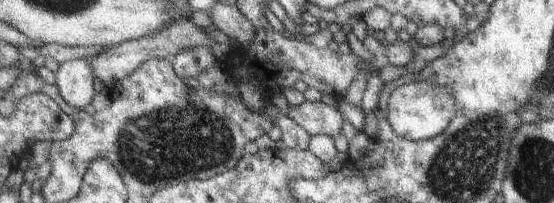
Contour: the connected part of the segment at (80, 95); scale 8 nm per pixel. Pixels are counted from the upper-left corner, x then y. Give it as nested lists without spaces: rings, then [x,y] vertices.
[[[68,59],[59,63],[55,73],[55,84],[64,103],[74,109],[83,109],[95,94],[94,75],[90,65],[80,59]]]

